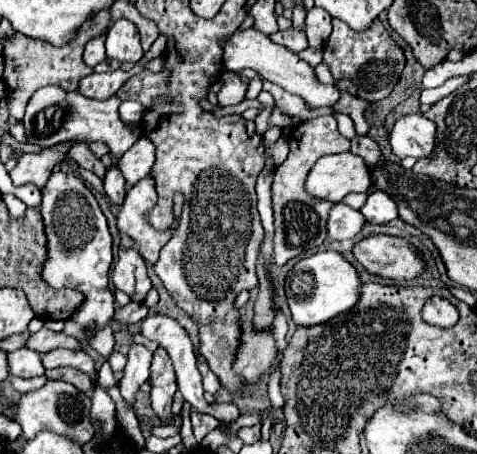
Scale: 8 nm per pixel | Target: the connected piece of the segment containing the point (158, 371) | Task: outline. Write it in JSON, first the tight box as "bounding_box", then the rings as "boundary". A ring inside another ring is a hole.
{"bounding_box":[150,349,178,425],"boundary":[[[158,349],[154,353],[154,361],[150,367],[150,383],[152,383],[152,391],[150,391],[150,399],[152,399],[152,409],[156,413],[156,417],[168,425],[172,421],[172,397],[178,391],[176,385],[176,373],[172,369],[172,361],[166,353],[166,349]]]}

